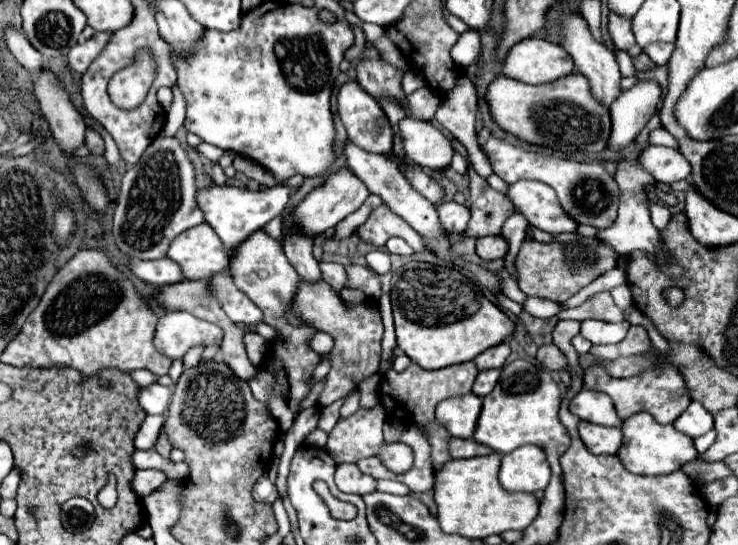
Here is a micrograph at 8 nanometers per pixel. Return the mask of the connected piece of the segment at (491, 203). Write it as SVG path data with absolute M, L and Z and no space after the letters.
M452 138L451 142L454 150L464 157L468 166L467 173L470 177L470 191L472 191L472 195L470 195L472 219L464 233L448 233L448 241L452 241L452 245L456 245L468 237L478 239L484 235L500 235L504 221L512 213L516 213L512 209L512 203L508 201L508 197L504 193L498 193L492 187L488 187L488 183L474 171L464 145L455 138Z

